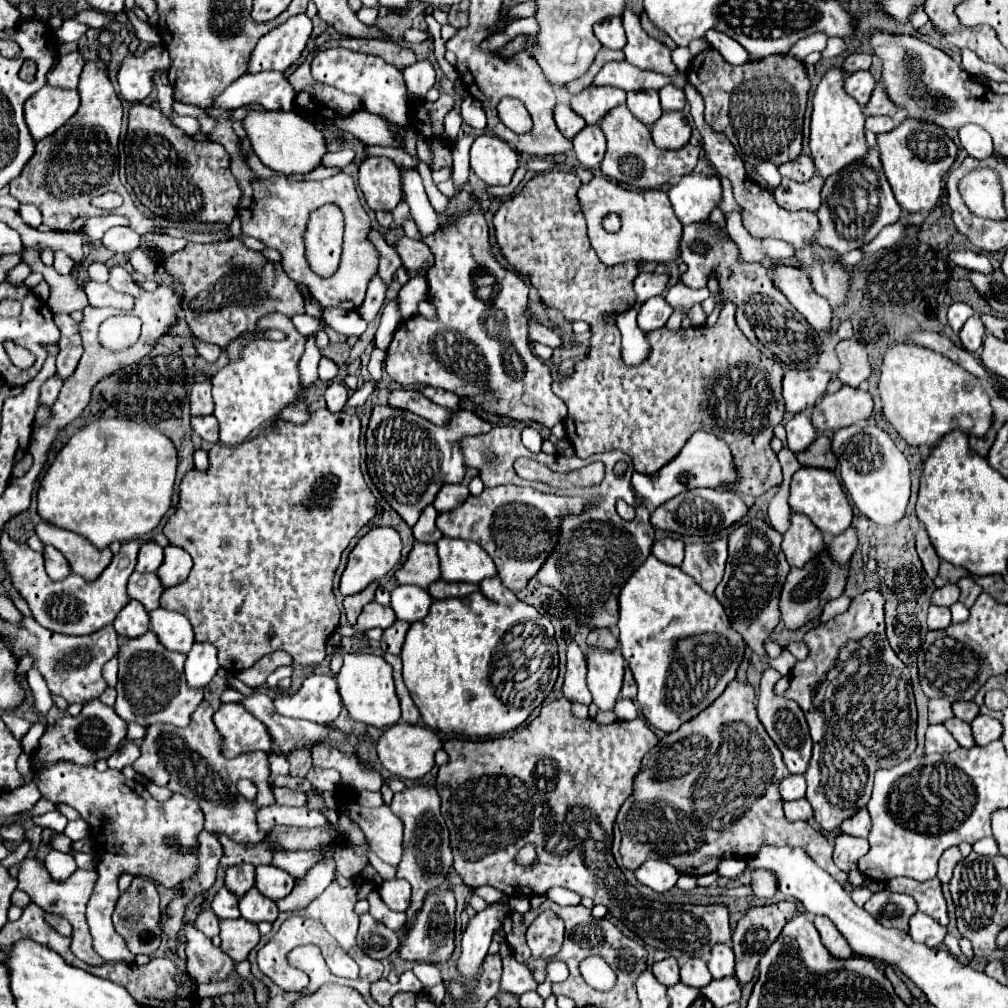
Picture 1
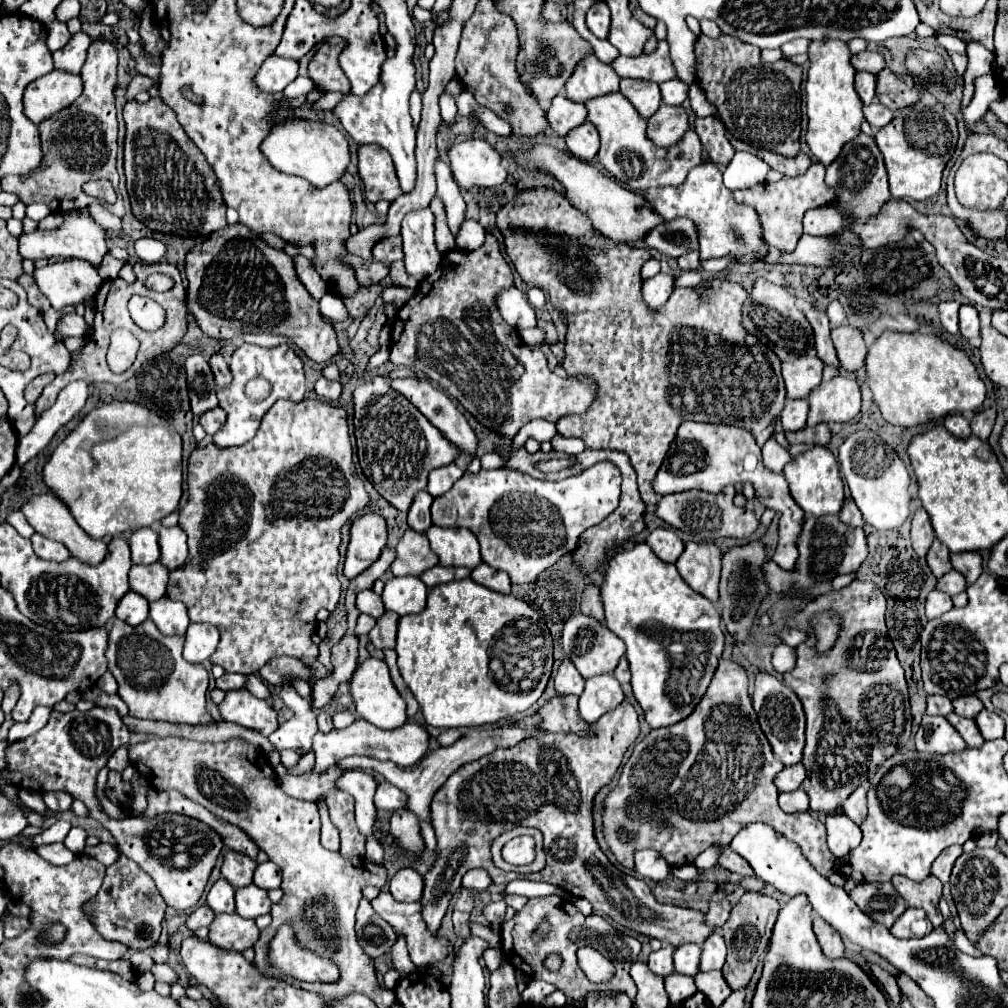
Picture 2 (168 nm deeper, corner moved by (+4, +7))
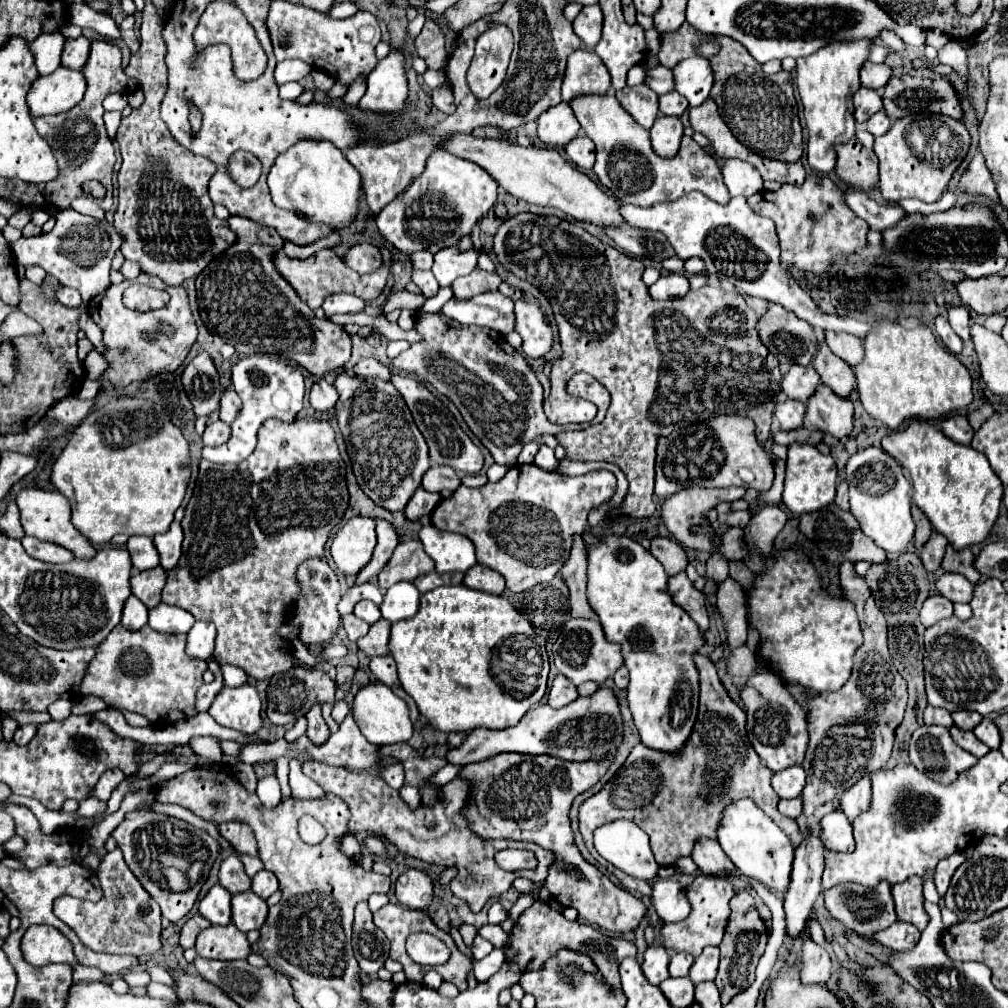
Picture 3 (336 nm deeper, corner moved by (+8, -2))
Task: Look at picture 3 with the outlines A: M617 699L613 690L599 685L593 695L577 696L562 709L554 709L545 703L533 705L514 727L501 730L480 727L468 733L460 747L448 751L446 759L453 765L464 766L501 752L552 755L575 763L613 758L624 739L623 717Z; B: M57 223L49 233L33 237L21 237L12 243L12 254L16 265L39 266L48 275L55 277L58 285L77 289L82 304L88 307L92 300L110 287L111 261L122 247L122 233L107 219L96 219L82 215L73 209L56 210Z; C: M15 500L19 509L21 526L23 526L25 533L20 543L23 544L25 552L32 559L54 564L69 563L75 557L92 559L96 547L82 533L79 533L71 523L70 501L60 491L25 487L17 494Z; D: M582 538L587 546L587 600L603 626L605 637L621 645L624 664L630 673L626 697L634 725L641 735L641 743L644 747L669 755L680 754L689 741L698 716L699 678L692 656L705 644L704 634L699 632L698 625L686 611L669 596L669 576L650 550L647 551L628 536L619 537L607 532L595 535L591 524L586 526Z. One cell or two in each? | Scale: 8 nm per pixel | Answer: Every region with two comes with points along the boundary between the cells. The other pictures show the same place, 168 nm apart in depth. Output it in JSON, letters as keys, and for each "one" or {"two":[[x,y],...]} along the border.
{"A":"one","B":"one","C":{"two":[[25,534],[60,544],[70,550],[75,556]]},"D":"one"}

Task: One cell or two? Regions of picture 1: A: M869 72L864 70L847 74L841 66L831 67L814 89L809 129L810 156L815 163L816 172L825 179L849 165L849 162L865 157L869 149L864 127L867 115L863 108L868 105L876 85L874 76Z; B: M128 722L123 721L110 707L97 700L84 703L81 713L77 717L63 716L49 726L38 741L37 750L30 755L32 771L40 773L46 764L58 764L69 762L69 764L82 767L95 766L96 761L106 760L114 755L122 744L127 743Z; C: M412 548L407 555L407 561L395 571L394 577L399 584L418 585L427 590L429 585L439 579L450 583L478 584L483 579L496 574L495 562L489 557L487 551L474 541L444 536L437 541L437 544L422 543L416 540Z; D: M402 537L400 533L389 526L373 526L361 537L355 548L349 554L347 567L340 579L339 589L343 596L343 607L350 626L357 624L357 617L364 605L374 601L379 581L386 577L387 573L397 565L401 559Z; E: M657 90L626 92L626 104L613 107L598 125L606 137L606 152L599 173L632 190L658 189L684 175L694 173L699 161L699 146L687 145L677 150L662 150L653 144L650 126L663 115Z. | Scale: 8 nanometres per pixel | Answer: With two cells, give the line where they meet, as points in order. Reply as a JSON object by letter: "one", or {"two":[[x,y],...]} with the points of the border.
{"A":{"two":[[848,74],[843,81],[844,90],[862,109]]},"B":"one","C":{"two":[[436,544],[439,561],[441,578]]},"D":{"two":[[378,582],[373,581],[359,591],[345,597]]},"E":{"two":[[626,103],[626,106],[649,126]]}}

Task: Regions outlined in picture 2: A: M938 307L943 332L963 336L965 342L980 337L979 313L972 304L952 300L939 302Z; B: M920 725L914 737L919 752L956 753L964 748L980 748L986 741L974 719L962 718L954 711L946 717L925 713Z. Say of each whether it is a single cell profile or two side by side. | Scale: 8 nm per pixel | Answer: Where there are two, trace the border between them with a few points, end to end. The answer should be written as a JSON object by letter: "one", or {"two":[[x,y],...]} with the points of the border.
{"A":{"two":[[963,303],[958,308],[957,313],[959,335]]},"B":{"two":[[946,717],[945,719],[968,747]]}}

